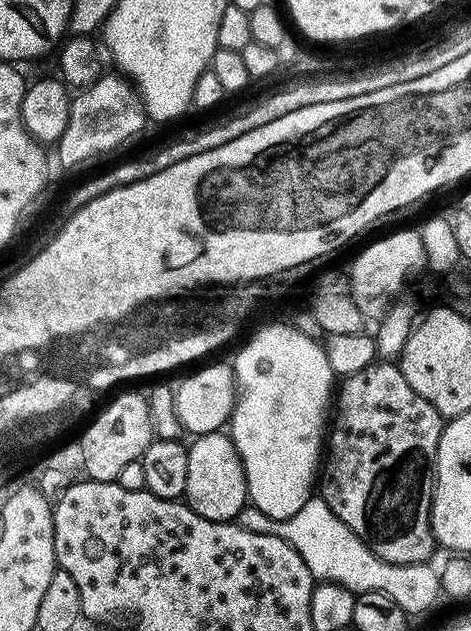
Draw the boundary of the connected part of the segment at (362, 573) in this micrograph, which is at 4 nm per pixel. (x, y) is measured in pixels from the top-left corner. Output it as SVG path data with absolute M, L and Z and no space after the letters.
M319 495L309 497L293 517L278 521L276 525L263 515L263 511L252 507L242 511L239 523L247 531L256 533L271 533L275 529L277 536L299 551L299 559L307 563L307 571L311 571L314 582L339 583L358 595L382 593L395 599L406 615L425 613L437 600L442 600L441 574L436 568L432 569L432 564L396 565L379 559L379 555L375 555L375 551L371 551L371 547L367 547L367 543L363 543L363 539L359 539L359 535L355 535L355 531L351 531L351 527L347 527L347 523L343 523L343 519L339 519Z

